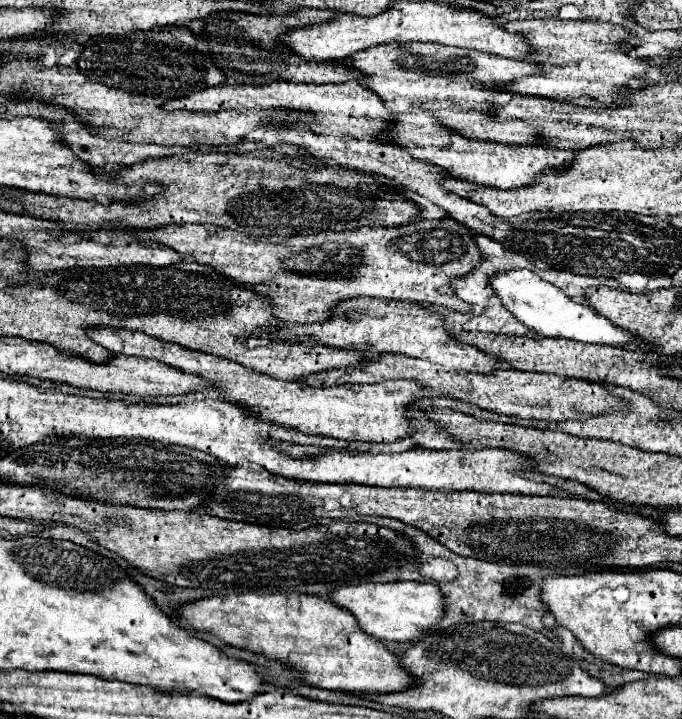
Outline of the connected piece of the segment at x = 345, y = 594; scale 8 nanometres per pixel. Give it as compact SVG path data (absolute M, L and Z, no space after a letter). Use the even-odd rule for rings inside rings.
M387 582L387 584L359 584L359 586L341 586L335 592L331 592L329 596L337 606L347 608L349 612L355 614L355 618L359 620L359 626L383 640L383 642L411 642L417 640L421 634L425 634L429 628L433 628L435 624L439 624L445 618L445 594L439 590L437 584L433 582Z

